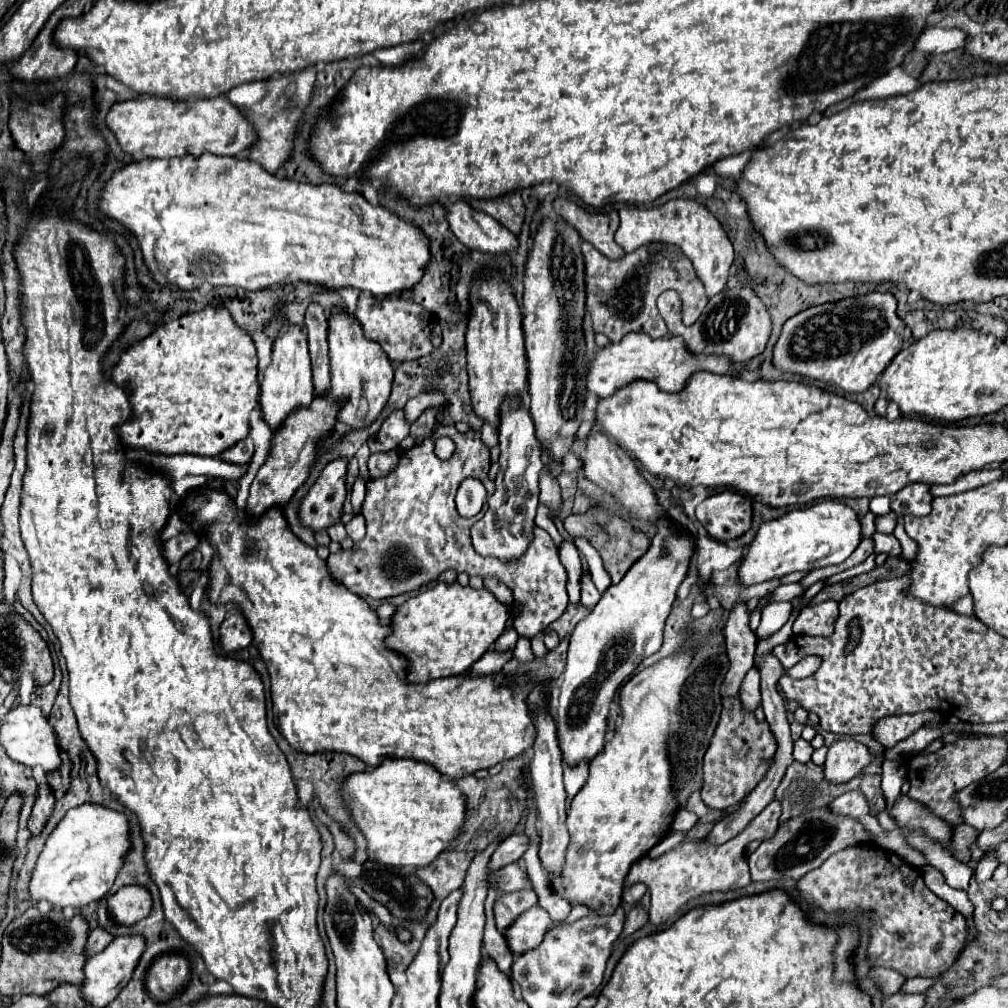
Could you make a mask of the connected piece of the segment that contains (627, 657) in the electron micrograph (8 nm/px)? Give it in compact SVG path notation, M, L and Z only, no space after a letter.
M660 525L650 549L630 567L620 583L610 585L602 593L596 607L576 625L568 645L568 663L556 709L558 739L568 767L602 751L610 703L634 669L660 649L666 617L688 573L694 551L696 541L688 529L670 531L666 525Z

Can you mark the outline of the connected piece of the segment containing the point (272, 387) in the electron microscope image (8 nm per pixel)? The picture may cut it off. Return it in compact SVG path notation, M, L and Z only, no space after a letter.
M290 325L284 333L280 333L274 339L272 345L272 361L264 371L262 381L262 395L260 395L260 409L264 421L276 431L284 419L298 407L310 405L314 399L314 385L312 385L312 367L310 367L310 355L308 355L308 341L306 331L300 325Z

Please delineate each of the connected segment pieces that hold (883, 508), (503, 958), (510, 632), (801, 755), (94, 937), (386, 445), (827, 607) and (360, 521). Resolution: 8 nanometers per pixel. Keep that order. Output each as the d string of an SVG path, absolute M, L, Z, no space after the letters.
M874 497L872 501L870 501L870 511L876 515L876 517L880 517L880 515L888 515L892 509L890 509L890 499L888 497Z
M485 900L486 923L483 935L483 949L494 959L498 968L509 976L511 983L515 984L512 985L514 997L517 1000L523 1000L521 988L510 973L510 968L513 964L513 954L508 948L505 938L496 929L494 904L495 901L490 905L490 909L488 909L488 903Z
M510 627L510 629L506 629L502 635L500 635L500 639L494 643L494 649L498 649L498 651L506 651L506 649L514 649L514 645L516 645L516 639L518 639L518 633Z
M802 737L794 741L794 759L800 761L800 763L808 763L810 757L812 757L812 745L808 741L804 741Z
M102 927L92 929L90 931L90 937L88 937L88 945L86 945L86 955L92 957L92 955L100 953L112 939L114 939L114 935L108 933L106 929L102 929Z
M398 409L394 413L390 413L380 431L376 435L372 435L366 443L370 447L372 453L378 453L378 451L390 451L390 449L396 449L400 445L400 441L408 435L408 429L410 429L410 423L406 421L404 417L404 411Z
M824 601L820 605L808 605L800 611L794 621L794 635L816 635L828 637L834 631L834 623L838 617L838 603Z
M354 515L350 523L346 523L346 533L348 537L352 537L354 541L360 541L366 533L366 525L364 525L364 517L362 515Z

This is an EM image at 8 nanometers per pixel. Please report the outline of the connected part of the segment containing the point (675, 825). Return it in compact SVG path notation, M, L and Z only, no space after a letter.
M680 809L678 815L674 817L672 825L670 825L670 833L676 833L676 831L688 831L696 825L696 815L690 813L688 809Z

